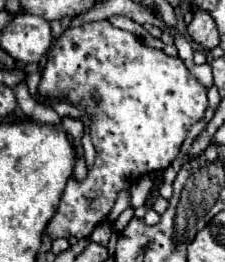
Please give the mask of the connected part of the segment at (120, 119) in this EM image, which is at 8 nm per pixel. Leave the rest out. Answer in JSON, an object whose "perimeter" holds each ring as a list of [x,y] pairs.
{"perimeter":[[[109,20],[85,22],[65,30],[47,54],[47,64],[41,74],[41,88],[49,96],[81,104],[89,114],[93,114],[91,140],[97,150],[95,166],[89,170],[83,182],[69,178],[65,192],[61,196],[59,208],[47,226],[51,240],[75,236],[77,240],[89,238],[99,222],[103,222],[117,198],[117,194],[129,188],[139,176],[165,170],[181,150],[189,128],[199,122],[207,110],[207,90],[197,82],[197,78],[187,70],[181,58],[171,58],[163,50],[145,46],[135,34],[115,28]]]}

